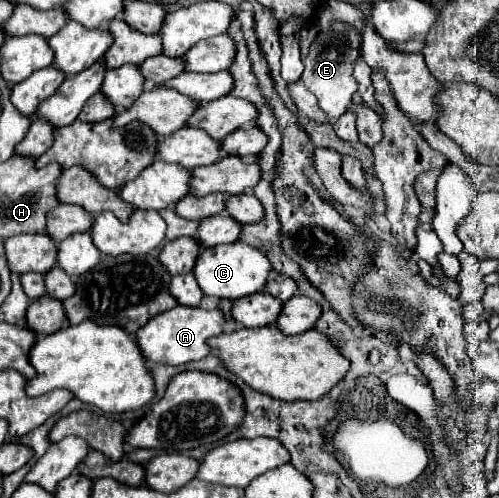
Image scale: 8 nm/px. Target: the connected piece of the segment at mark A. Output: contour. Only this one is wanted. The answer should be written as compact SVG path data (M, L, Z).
M174 306L172 310L166 310L150 318L144 324L144 328L138 328L136 344L148 362L154 362L154 364L164 362L170 366L182 366L186 362L202 360L202 356L208 356L210 348L206 348L206 340L210 336L222 334L222 326L224 326L224 316L220 310Z

